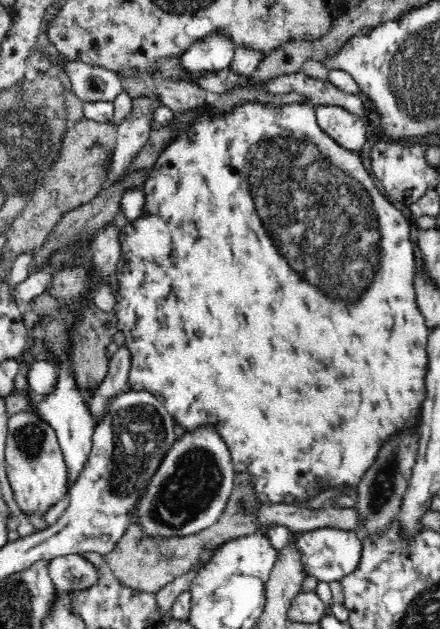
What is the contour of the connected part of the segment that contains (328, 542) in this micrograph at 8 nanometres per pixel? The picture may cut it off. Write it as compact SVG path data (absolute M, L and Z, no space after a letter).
M319 528L313 532L303 532L297 538L297 546L303 552L303 564L309 576L317 578L319 582L333 582L347 578L355 570L359 570L359 564L363 560L363 542L357 534L357 530L339 530L339 528Z

